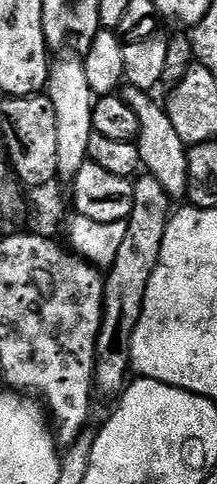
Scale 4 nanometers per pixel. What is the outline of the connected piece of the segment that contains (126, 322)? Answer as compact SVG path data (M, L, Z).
M143 174L134 181L134 185L133 210L127 219L127 237L125 242L121 242L121 250L117 250L117 262L113 262L113 266L105 272L103 322L95 351L95 391L100 397L118 398L129 383L132 375L133 330L137 330L145 290L149 290L149 280L153 278L153 270L157 270L161 242L165 242L167 223L173 215L172 198L165 194L165 186L161 186L157 178Z

